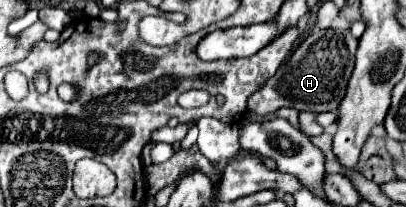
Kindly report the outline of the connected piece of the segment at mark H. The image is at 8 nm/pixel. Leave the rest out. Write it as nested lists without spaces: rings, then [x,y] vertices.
[[[319,29],[311,33],[279,67],[279,71],[255,95],[251,95],[247,109],[257,115],[269,115],[281,107],[295,107],[297,111],[313,113],[337,111],[355,65],[355,51],[357,39],[349,29]]]

